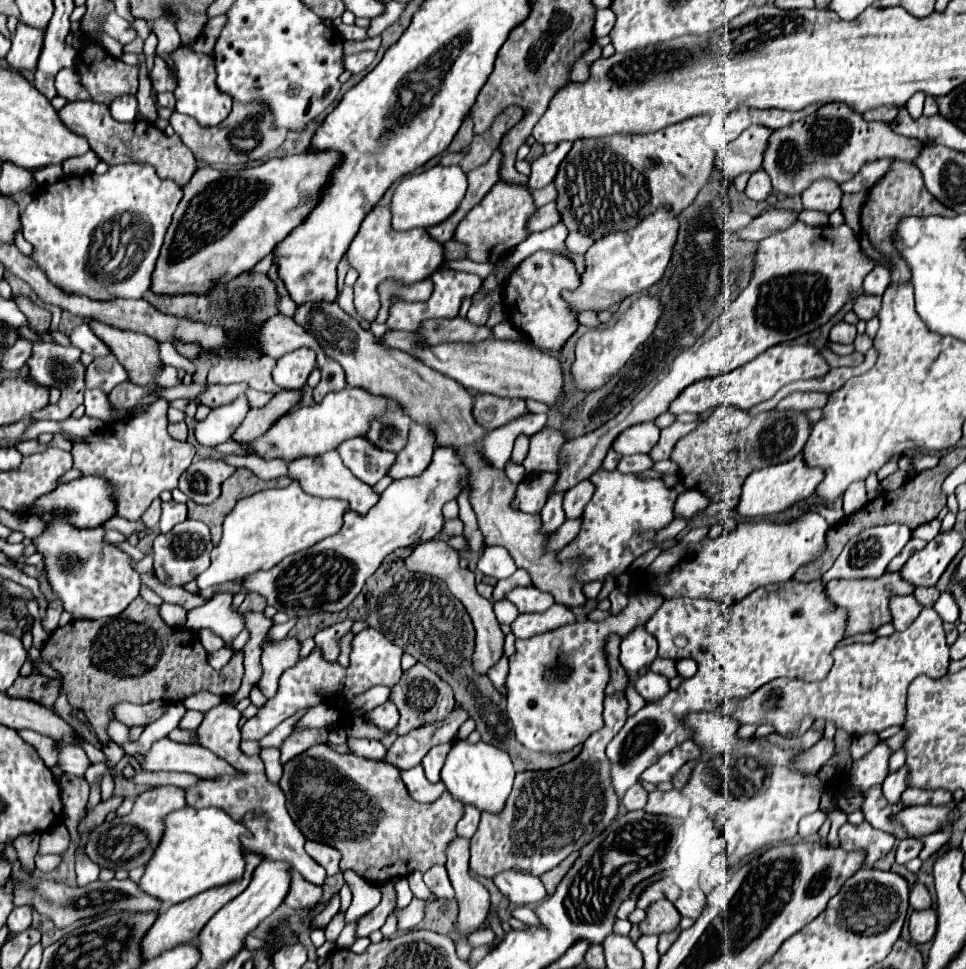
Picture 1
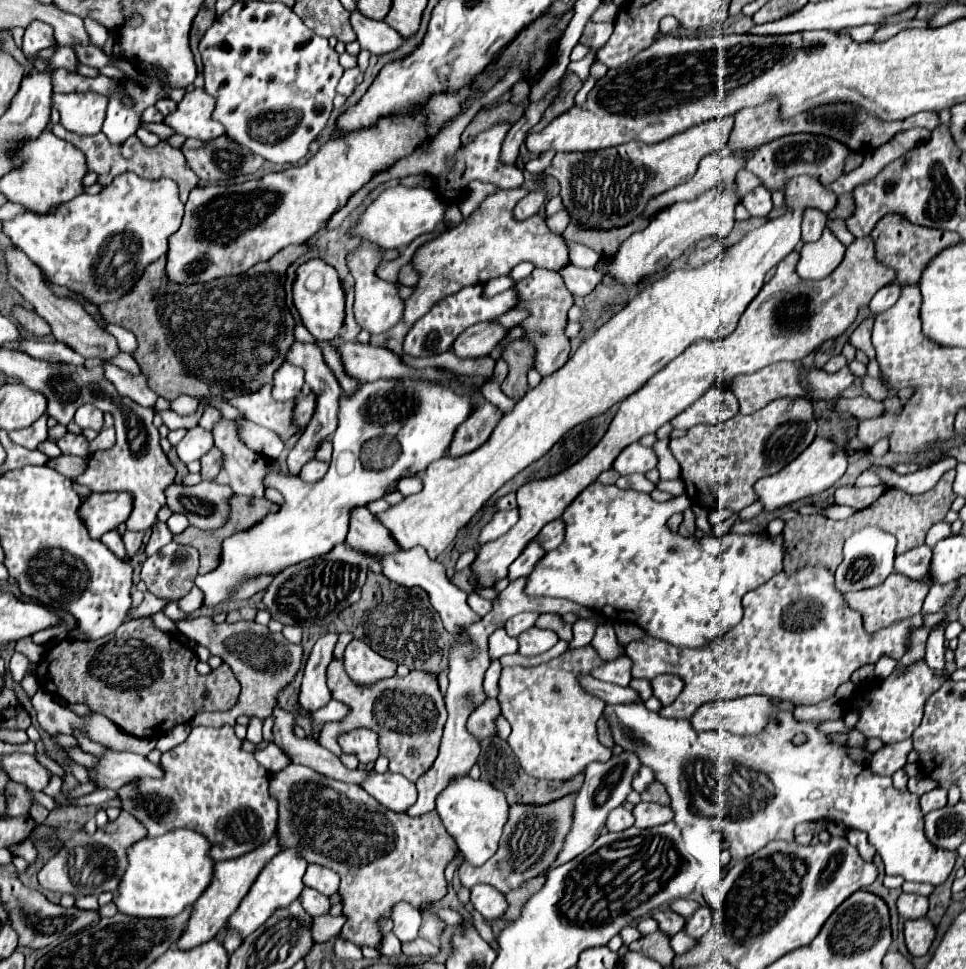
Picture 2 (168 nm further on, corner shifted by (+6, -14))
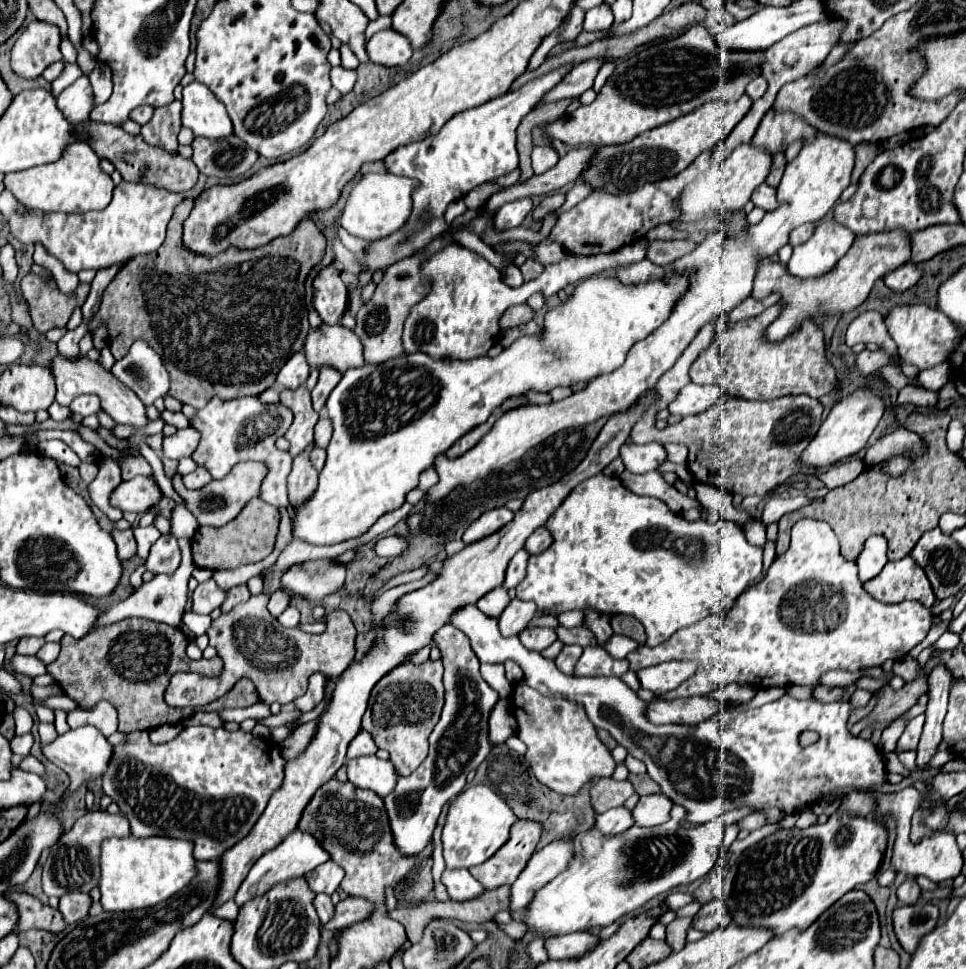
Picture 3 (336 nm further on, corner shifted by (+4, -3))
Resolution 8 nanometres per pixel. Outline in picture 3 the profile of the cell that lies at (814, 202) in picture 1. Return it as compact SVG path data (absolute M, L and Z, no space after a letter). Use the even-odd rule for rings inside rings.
M805 223L805 225L797 227L797 229L791 233L789 243L791 243L793 247L795 247L795 245L801 245L801 243L805 243L805 241L813 235L813 231L815 231L815 223Z

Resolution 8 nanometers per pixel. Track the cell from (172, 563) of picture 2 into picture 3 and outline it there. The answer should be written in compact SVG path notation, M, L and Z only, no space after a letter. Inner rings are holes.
M161 535L161 539L151 547L151 553L145 561L147 571L151 571L153 575L171 575L171 571L175 571L175 567L179 567L181 563L181 551L179 551L179 543L173 535Z

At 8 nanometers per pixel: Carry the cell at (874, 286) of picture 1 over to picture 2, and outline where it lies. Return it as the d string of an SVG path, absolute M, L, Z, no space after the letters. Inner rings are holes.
M899 282L887 284L887 286L883 286L883 288L873 296L869 308L871 308L875 314L881 314L881 312L885 312L887 308L891 308L891 306L899 300L899 296L901 296L901 284L899 284Z

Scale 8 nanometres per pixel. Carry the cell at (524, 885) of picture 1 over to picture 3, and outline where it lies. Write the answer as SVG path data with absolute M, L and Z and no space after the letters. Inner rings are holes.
M445 869L441 881L445 883L453 901L477 899L477 895L483 895L485 891L485 887L477 879L473 879L473 875L467 869L455 869L455 871Z

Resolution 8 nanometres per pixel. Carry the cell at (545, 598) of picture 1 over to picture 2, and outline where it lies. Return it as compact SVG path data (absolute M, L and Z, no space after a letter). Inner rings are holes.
M523 612L523 614L517 614L517 616L509 618L509 620L503 624L503 628L505 628L505 632L507 632L509 636L517 638L519 634L523 634L523 632L529 630L531 626L535 626L535 620L537 620L537 618L539 618L537 612Z

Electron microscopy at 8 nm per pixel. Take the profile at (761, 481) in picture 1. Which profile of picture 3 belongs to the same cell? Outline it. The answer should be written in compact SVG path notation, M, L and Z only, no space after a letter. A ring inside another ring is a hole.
M859 389L853 395L841 397L833 405L833 409L827 415L827 419L821 423L815 439L807 445L807 449L799 457L799 465L819 471L819 469L831 467L833 463L837 463L841 459L853 457L855 453L859 453L865 447L865 443L867 443L869 435L873 433L873 429L877 427L881 415L883 415L883 401L881 401L879 393Z

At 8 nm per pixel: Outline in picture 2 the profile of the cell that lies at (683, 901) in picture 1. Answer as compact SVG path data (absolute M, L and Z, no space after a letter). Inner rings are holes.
M699 908L685 924L685 934L691 938L701 938L707 934L711 928L711 910L709 908Z

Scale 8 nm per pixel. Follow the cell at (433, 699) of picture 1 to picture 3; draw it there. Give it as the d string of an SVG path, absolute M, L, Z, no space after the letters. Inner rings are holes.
M427 659L421 665L405 663L403 667L395 667L395 671L389 671L375 685L375 691L371 691L369 707L363 715L363 729L373 735L379 749L389 751L391 761L397 767L399 775L411 775L427 757L427 749L429 749L427 737L431 735L435 723L439 721L441 709L443 709L443 663L431 659Z

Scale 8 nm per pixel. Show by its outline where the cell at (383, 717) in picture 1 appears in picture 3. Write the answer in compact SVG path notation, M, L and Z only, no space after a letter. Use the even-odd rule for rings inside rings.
M359 731L355 735L355 739L349 743L349 751L347 751L347 757L353 759L353 757L363 757L363 755L373 755L377 751L371 735L367 731Z

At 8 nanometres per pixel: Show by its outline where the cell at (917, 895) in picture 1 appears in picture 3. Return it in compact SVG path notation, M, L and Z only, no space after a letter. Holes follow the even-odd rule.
M907 879L905 883L899 885L899 889L897 889L897 899L899 899L903 905L917 903L917 901L921 901L921 887L919 887L913 879Z

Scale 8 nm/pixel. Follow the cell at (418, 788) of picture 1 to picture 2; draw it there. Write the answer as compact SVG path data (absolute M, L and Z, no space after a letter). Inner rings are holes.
M369 770L369 776L361 782L361 788L393 812L405 812L415 802L415 784L403 774L377 774L375 770Z

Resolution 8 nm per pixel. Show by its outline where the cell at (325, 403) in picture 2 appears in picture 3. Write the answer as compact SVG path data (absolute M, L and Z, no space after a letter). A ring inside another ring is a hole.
M311 441L303 453L299 453L293 459L293 469L287 479L287 489L289 489L289 503L291 507L303 503L307 497L313 495L317 487L317 471L313 469L309 461L309 453L315 449L315 441Z

